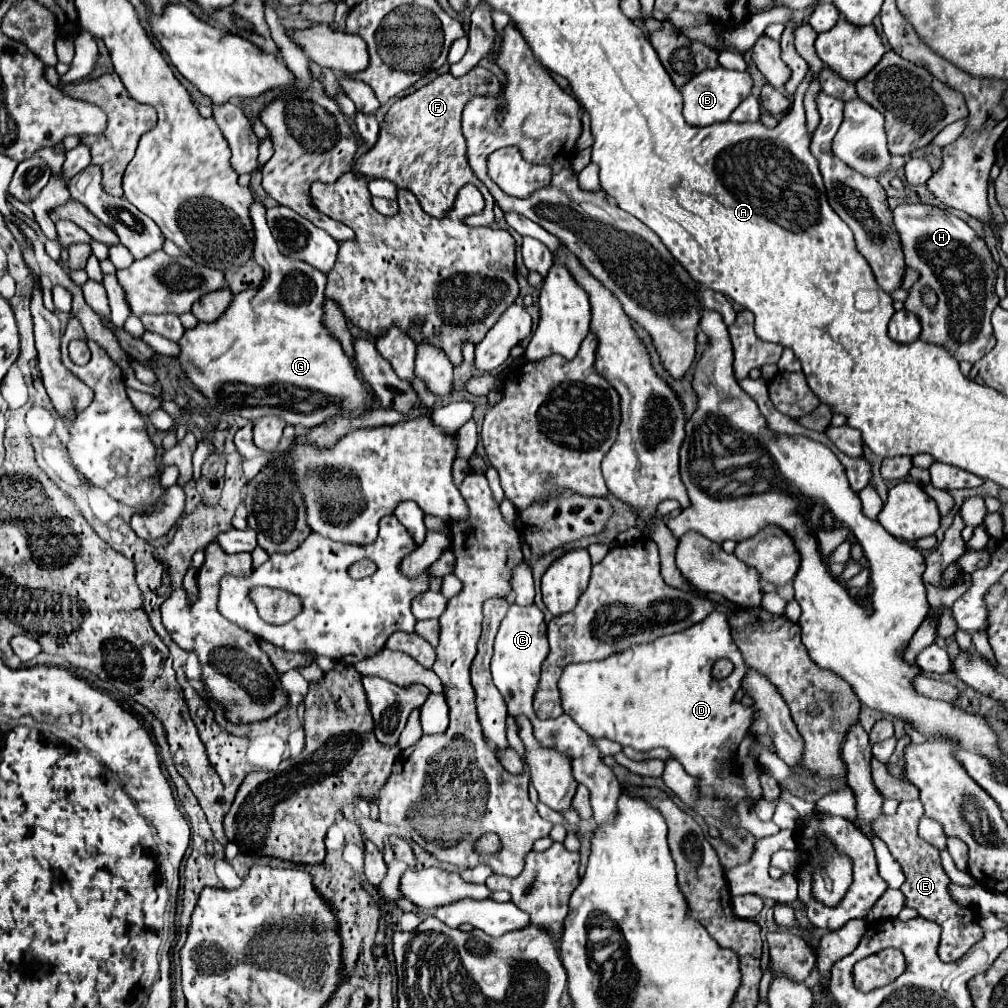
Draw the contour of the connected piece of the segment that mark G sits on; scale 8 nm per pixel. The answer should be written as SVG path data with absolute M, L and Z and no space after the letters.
M257 201L251 205L251 219L253 219L253 227L255 227L253 259L255 259L255 263L261 263L263 269L265 269L263 285L257 289L257 293L253 295L253 299L251 299L249 305L245 305L243 299L235 297L235 299L231 301L231 307L227 307L227 311L225 311L215 323L197 323L193 329L187 329L187 331L183 333L183 337L181 337L179 343L177 343L177 345L179 345L179 355L177 355L177 359L179 359L181 369L185 371L187 379L209 399L209 405L211 405L213 409L217 409L219 413L223 413L223 415L239 415L239 417L245 417L245 419L249 419L249 421L255 421L255 419L259 419L259 417L263 417L263 415L277 415L277 417L281 417L285 423L295 425L295 427L303 427L303 429L311 429L311 427L315 427L315 425L327 421L329 417L343 415L343 413L349 415L349 417L361 415L367 407L371 407L371 403L375 401L375 395L373 395L371 391L367 391L365 383L363 383L363 381L357 377L357 373L355 373L353 361L343 353L339 341L335 341L335 339L329 335L329 331L323 327L323 323L321 323L321 315L323 315L321 305L323 305L323 299L325 299L325 281L327 281L325 275L323 275L323 271L319 271L319 269L315 269L315 267L311 267L311 265L307 265L307 263L301 263L301 261L297 261L297 259L283 257L283 253L279 253L277 243L275 243L275 237L271 235L269 227L267 227L267 223L265 223L265 207L263 207L261 203L257 203Z

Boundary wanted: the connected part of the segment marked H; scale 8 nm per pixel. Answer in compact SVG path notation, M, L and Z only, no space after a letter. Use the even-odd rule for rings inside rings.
M901 203L893 209L893 221L905 251L907 267L921 273L921 279L911 287L909 299L905 301L905 309L913 311L921 321L921 341L943 345L957 357L957 361L979 361L995 347L989 319L993 307L999 303L999 297L995 295L999 265L993 261L985 241L959 217L935 205ZM925 287L933 289L937 295L933 309L923 303L921 293Z

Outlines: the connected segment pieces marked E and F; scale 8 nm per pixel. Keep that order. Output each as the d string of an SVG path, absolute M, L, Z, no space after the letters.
M905 801L905 803L899 803L899 809L895 815L891 817L883 815L883 819L875 819L873 831L877 837L881 837L887 843L891 855L897 859L897 863L901 865L905 873L905 883L901 885L901 891L905 895L905 905L917 909L921 917L941 925L943 931L941 931L941 943L939 943L939 957L951 963L951 961L961 959L971 949L971 945L981 941L983 931L979 923L975 921L975 911L957 905L949 897L947 893L949 877L945 875L941 867L939 849L927 843L925 839L921 839L917 831L921 817L923 817L923 805L919 801Z
M475 67L463 77L451 77L451 73L435 77L429 85L403 99L397 99L391 105L381 123L379 141L355 161L355 169L369 179L389 179L399 189L413 191L423 211L435 217L445 217L453 209L453 201L461 185L473 183L485 197L485 209L479 215L465 218L463 222L473 227L490 226L493 221L493 199L487 187L475 179L475 173L467 163L461 113L469 99L475 95L495 95L499 87L503 85L497 81L497 77L483 67Z

